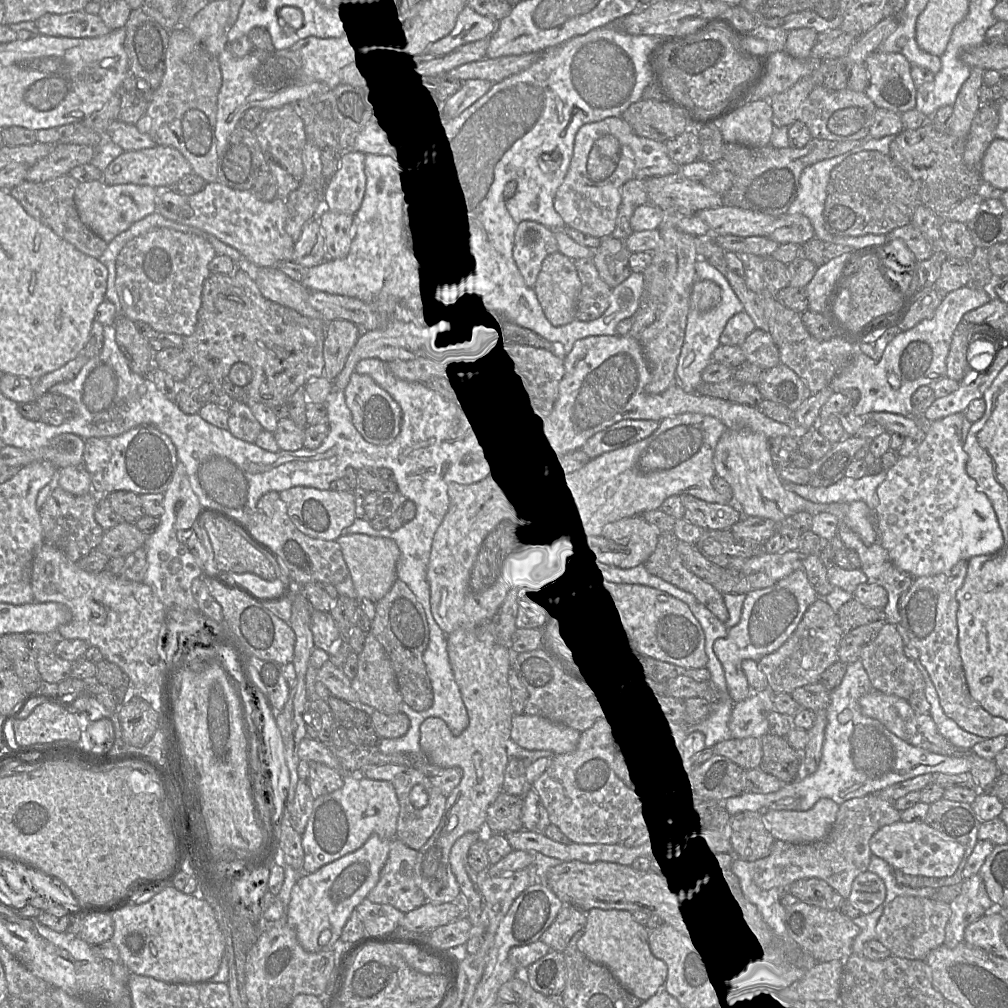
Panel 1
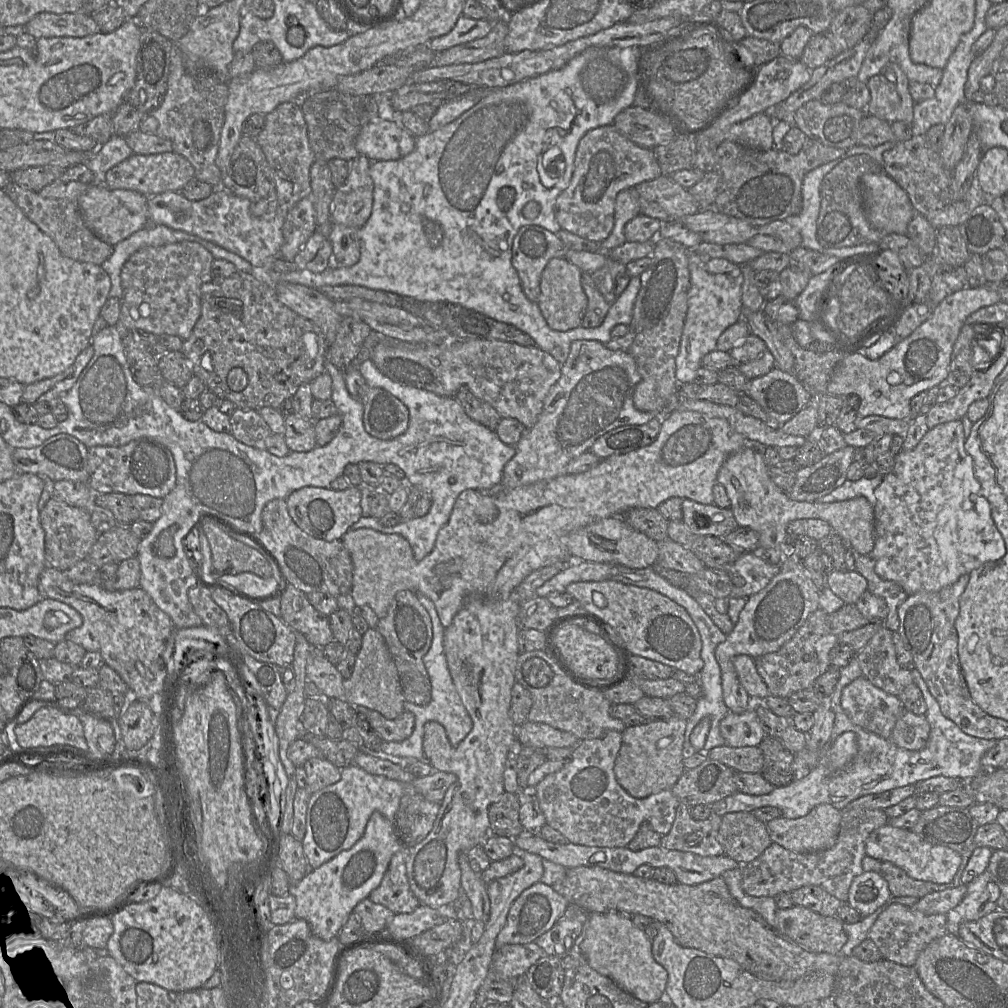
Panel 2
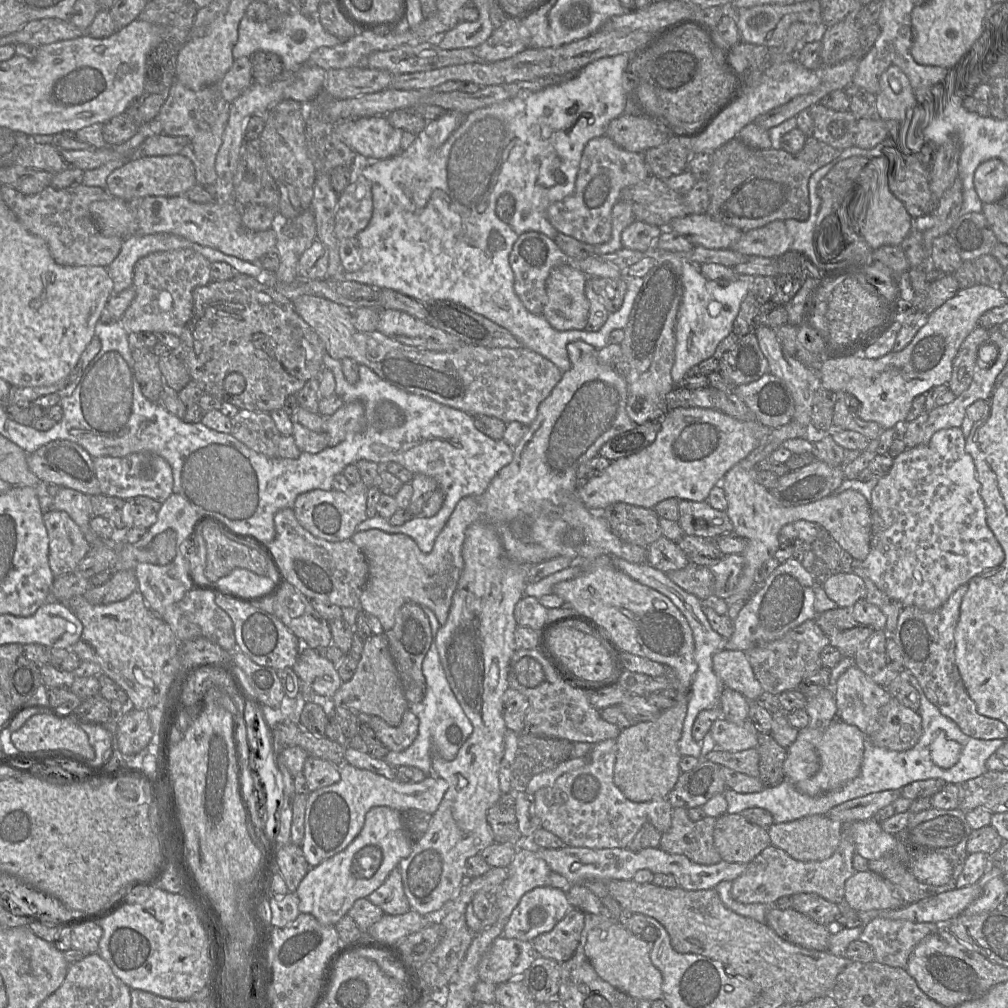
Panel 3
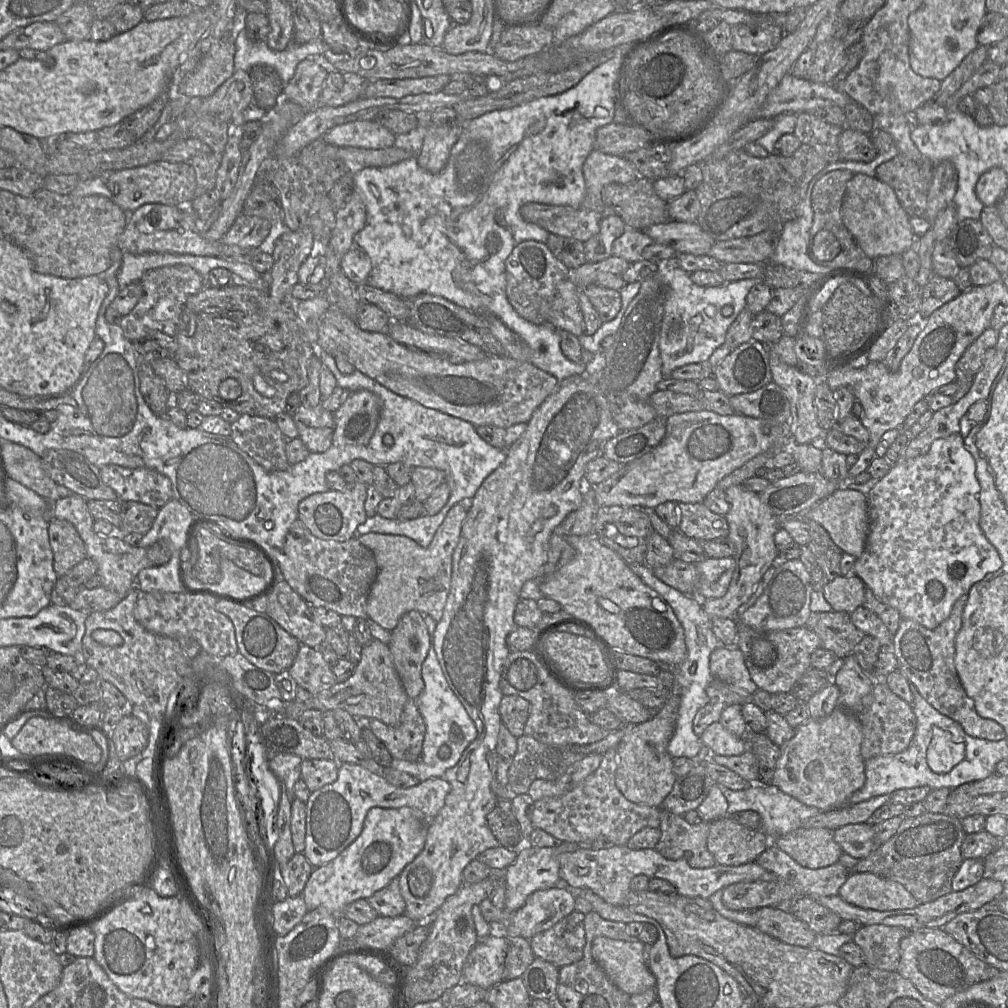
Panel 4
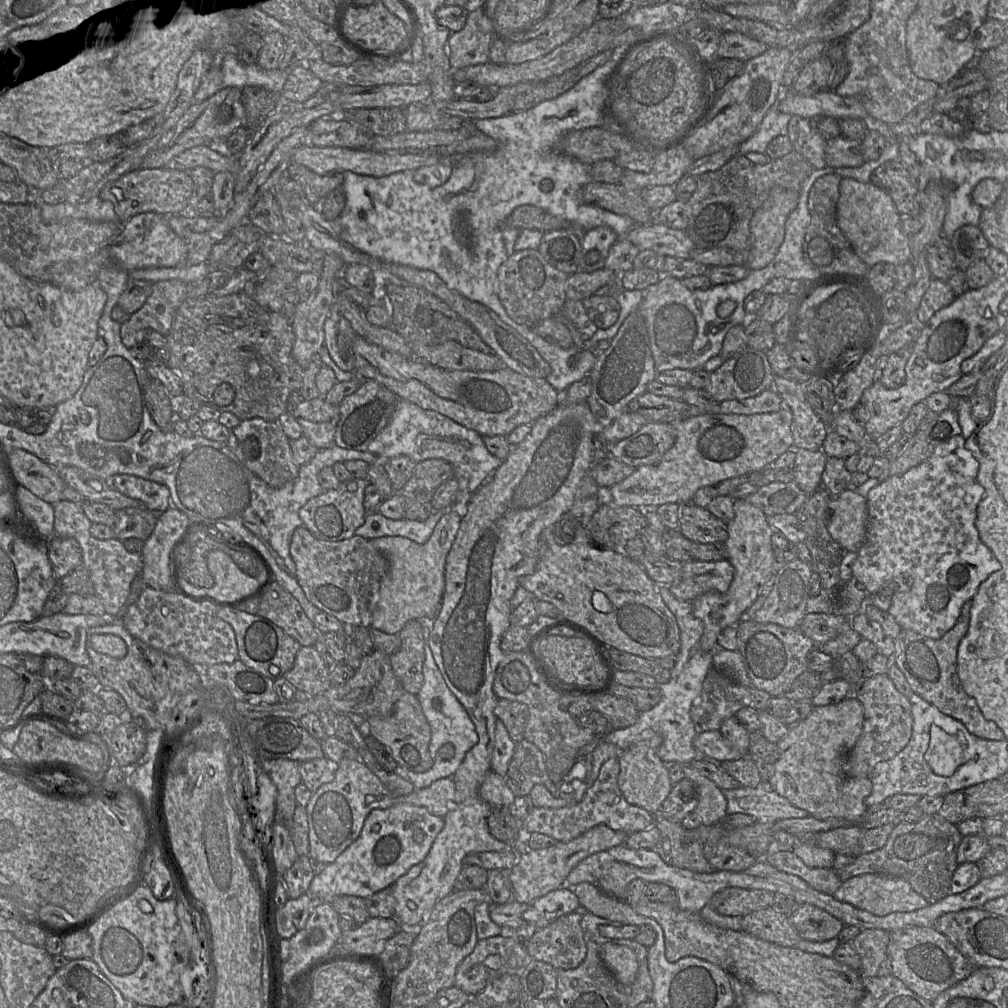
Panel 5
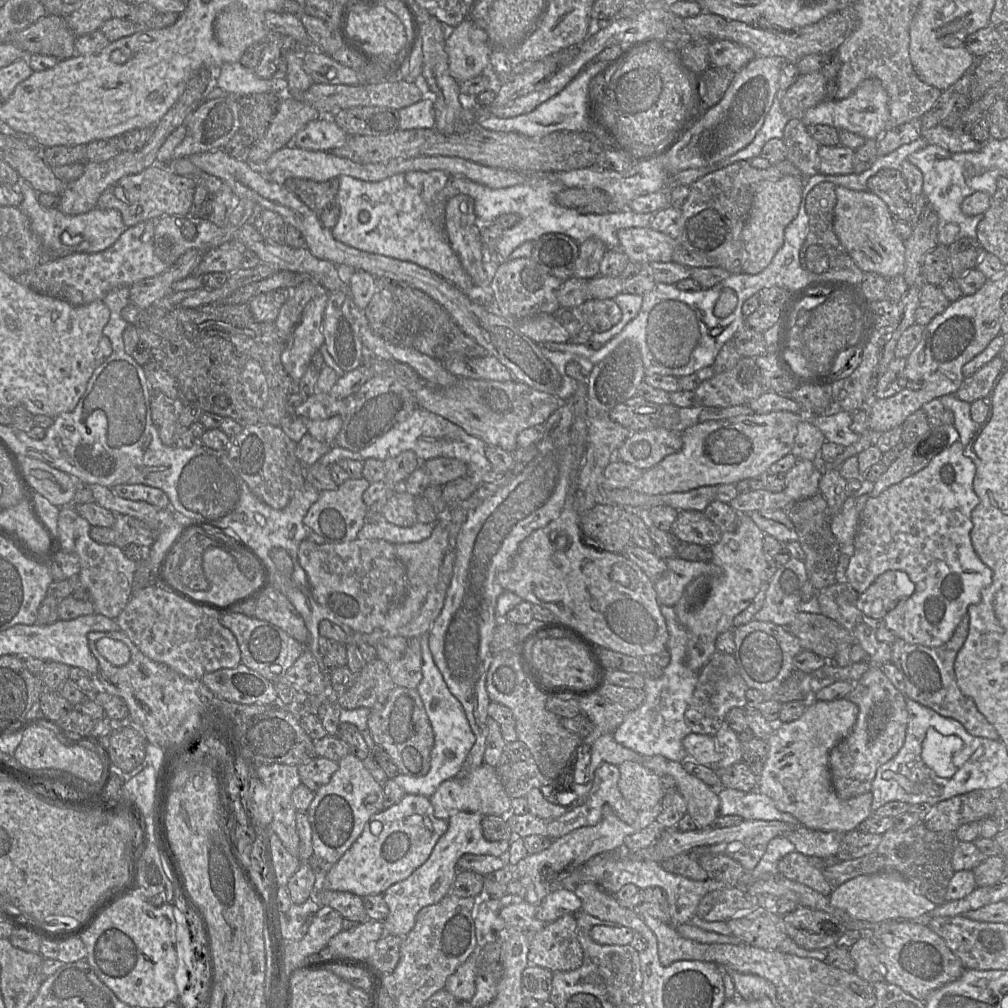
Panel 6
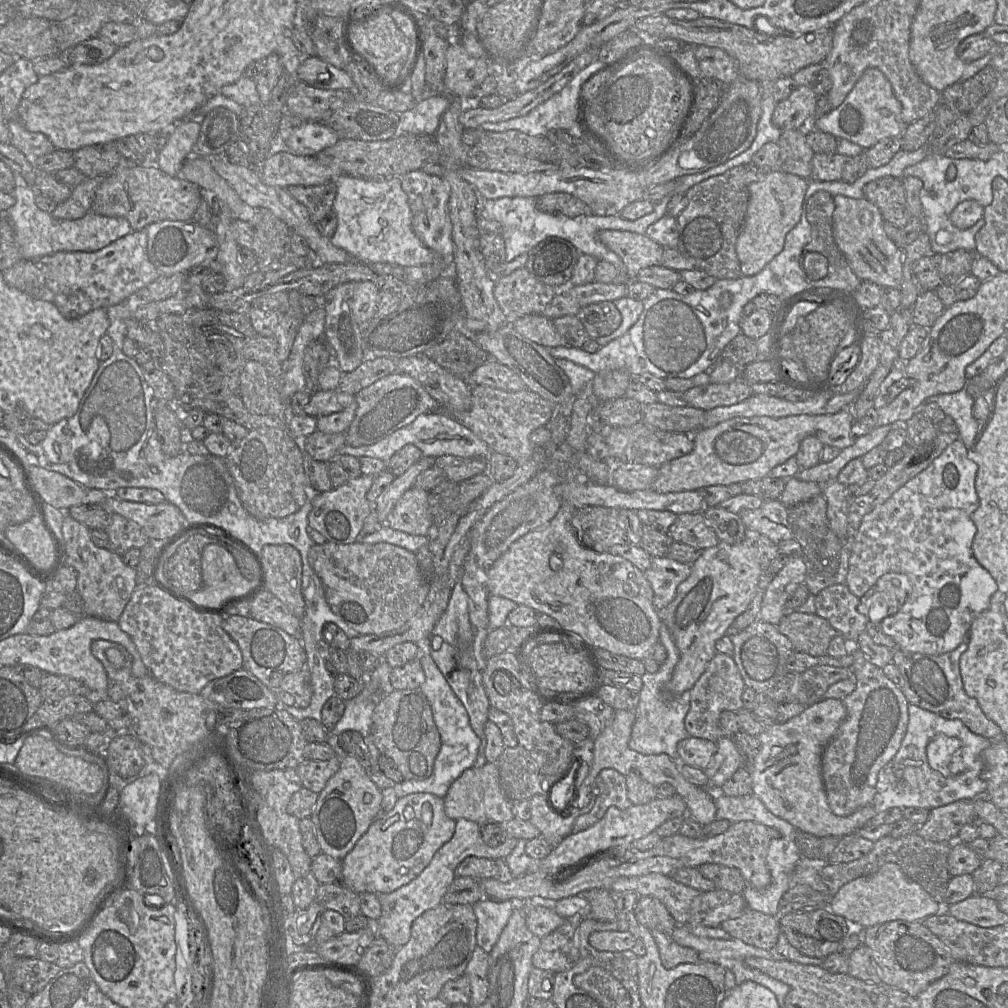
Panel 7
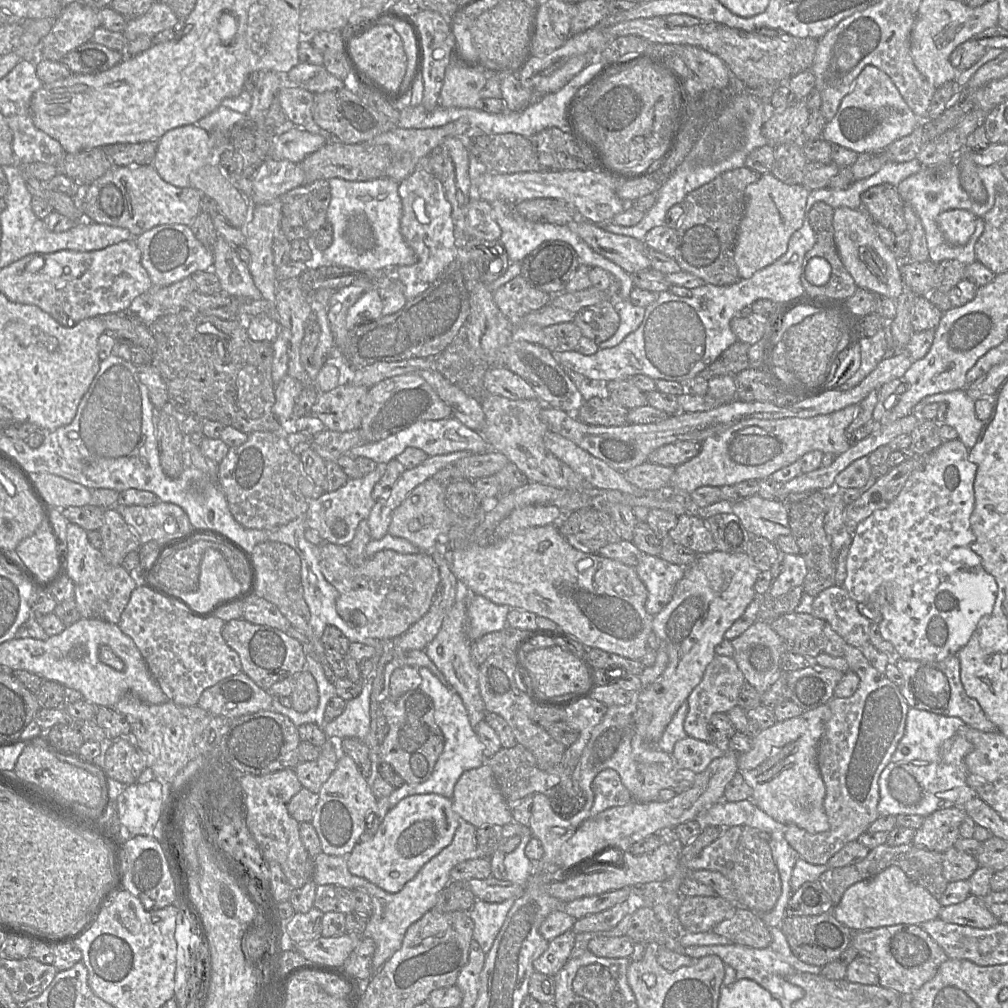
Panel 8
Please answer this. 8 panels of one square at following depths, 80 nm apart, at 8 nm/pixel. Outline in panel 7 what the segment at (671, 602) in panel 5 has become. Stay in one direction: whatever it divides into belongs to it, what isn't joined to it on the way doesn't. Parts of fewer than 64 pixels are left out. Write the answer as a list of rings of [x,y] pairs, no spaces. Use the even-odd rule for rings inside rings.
[[[665,625],[660,628],[659,640],[667,651],[667,658],[657,672],[645,672],[641,676],[643,685],[639,691],[639,703],[635,709],[635,721],[632,726],[629,747],[645,755],[664,753],[676,763],[681,763],[678,758],[677,744],[690,736],[684,725],[685,716],[690,709],[690,690],[674,697],[665,690],[680,659],[680,652]]]

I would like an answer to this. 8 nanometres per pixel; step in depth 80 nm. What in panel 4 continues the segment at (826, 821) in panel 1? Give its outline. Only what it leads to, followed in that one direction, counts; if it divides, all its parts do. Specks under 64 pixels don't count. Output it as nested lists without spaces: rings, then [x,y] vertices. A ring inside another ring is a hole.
[[[799,828],[777,837],[774,844],[801,866],[818,869],[839,861],[843,853],[828,828]]]

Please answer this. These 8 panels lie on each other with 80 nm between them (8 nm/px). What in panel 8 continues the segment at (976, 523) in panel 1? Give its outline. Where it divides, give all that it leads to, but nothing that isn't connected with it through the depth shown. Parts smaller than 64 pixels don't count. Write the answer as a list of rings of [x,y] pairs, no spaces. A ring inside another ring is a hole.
[[[957,438],[943,442],[929,455],[916,456],[925,457],[925,465],[910,475],[887,508],[874,511],[854,531],[843,587],[853,600],[879,611],[876,623],[882,637],[894,646],[896,658],[941,661],[958,654],[979,621],[992,613],[997,583],[972,550],[970,518],[975,507],[977,465],[969,460],[969,449]]]

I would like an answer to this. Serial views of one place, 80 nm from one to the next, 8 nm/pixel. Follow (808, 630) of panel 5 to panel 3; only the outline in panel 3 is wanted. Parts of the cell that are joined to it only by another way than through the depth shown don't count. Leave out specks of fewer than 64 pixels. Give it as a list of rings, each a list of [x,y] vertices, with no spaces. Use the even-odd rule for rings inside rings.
[[[837,607],[818,613],[815,620],[828,637],[829,644],[836,647],[843,657],[854,657],[863,642],[874,631],[871,626],[854,619],[852,607]]]

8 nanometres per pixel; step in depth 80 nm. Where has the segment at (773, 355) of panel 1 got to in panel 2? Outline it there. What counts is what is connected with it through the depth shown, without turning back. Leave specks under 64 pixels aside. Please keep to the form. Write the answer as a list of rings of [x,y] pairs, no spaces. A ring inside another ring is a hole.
[[[752,334],[729,353],[733,366],[749,380],[763,376],[775,368],[774,357],[763,340]]]

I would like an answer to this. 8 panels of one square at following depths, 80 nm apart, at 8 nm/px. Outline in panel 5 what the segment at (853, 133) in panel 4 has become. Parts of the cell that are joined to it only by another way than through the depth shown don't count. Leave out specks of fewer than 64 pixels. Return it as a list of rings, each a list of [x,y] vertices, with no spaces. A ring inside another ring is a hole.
[[[842,135],[827,140],[825,147],[826,166],[833,168],[859,167],[865,163],[861,153],[862,141]]]

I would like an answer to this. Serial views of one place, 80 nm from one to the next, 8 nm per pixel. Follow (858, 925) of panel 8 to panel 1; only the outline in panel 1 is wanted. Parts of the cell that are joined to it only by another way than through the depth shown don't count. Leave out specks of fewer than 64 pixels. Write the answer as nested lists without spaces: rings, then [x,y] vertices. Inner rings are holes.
[[[866,871],[858,875],[851,888],[849,902],[862,914],[872,913],[886,898],[886,886],[876,874]]]

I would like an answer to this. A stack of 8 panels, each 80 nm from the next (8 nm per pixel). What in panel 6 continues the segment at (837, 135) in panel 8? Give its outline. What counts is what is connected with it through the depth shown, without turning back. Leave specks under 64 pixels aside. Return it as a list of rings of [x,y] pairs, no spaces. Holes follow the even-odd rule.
[[[877,78],[862,81],[856,90],[843,100],[823,100],[805,111],[802,122],[808,125],[828,125],[837,130],[846,130],[863,137],[865,140],[878,140],[889,127],[888,94]]]

